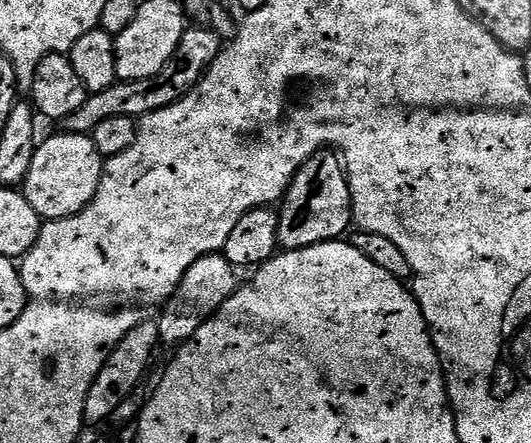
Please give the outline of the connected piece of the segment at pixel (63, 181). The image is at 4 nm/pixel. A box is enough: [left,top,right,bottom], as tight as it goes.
[24,130,104,221]

